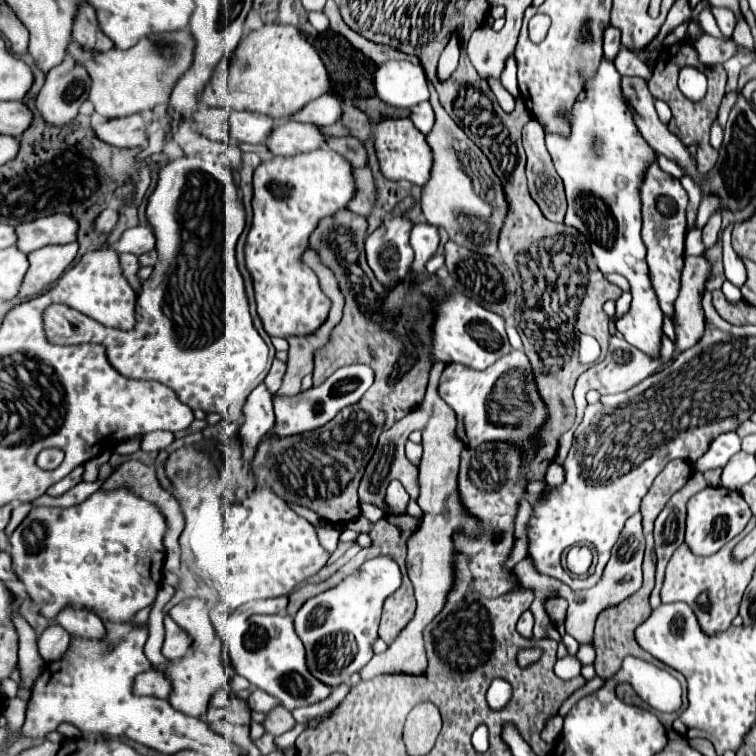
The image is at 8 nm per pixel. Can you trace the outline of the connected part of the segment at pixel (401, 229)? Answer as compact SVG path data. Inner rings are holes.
M390 217L384 221L384 225L370 233L366 237L366 255L368 255L368 265L372 267L372 271L376 273L378 281L382 281L384 285L398 285L402 279L406 279L406 275L410 273L410 265L414 261L414 249L410 247L410 231L412 231L412 223L406 217Z

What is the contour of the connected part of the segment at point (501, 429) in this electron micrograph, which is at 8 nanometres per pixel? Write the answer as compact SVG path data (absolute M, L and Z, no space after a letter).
M512 351L484 371L450 363L440 377L440 395L456 411L458 421L464 423L460 437L468 447L488 441L516 445L522 459L522 473L530 469L530 463L544 445L540 431L548 421L548 407L538 395L532 365L524 351Z

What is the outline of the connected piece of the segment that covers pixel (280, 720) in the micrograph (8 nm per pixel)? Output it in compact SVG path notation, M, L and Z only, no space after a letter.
M276 707L276 709L270 711L266 717L268 717L268 721L264 723L264 727L266 727L266 731L272 733L272 735L282 735L282 733L290 731L290 729L296 725L294 717L290 717L290 711L286 711L284 707Z

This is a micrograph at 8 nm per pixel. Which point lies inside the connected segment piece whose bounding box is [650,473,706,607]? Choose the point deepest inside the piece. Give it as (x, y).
(669, 530)

